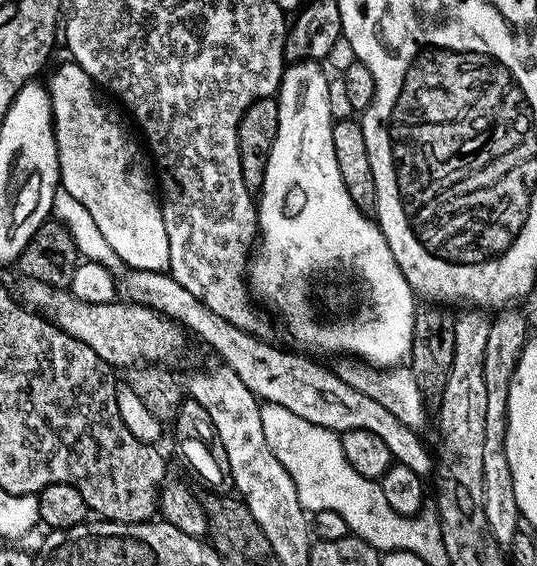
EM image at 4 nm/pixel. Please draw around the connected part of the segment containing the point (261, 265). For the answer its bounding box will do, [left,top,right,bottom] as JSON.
[249,60,417,368]

